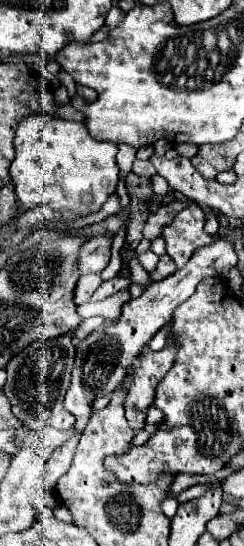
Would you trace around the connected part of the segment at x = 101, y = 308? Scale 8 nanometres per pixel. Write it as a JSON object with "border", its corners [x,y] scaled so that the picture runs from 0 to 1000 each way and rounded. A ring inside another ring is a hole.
{"border":[[[492,531],[459,542],[443,542],[434,549],[418,553],[361,553],[344,560],[320,560],[320,571],[344,579],[344,582],[377,582],[377,579],[418,579],[434,586],[484,586],[484,575],[492,575],[492,564],[500,557],[516,557],[533,549],[533,535],[525,531]]]}

